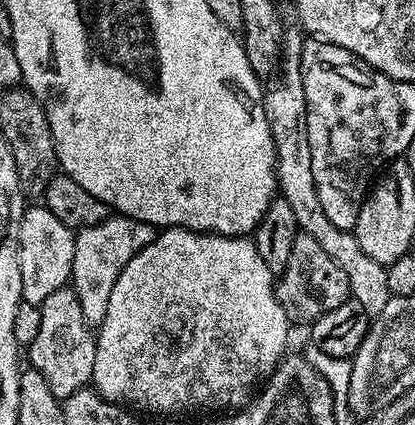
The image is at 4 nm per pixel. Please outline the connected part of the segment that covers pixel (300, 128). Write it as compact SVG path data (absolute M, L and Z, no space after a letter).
M289 28L285 32L280 55L280 68L271 78L272 86L267 86L264 89L266 123L270 127L270 135L274 139L274 151L276 152L276 187L279 196L284 197L286 203L290 203L299 232L309 233L318 242L318 247L322 247L322 251L326 251L326 255L330 255L330 259L334 259L334 263L338 263L338 267L342 267L342 271L346 271L351 300L362 303L369 318L374 318L380 314L382 307L386 307L386 303L393 296L390 291L390 283L386 283L388 270L382 263L370 259L370 255L366 255L366 251L362 251L362 247L358 247L355 232L334 227L334 223L330 223L330 218L322 212L322 202L318 199L318 187L314 183L314 167L310 164L310 139L306 135L306 91L302 87L302 71L300 70L300 56L304 42L305 38L299 28Z

